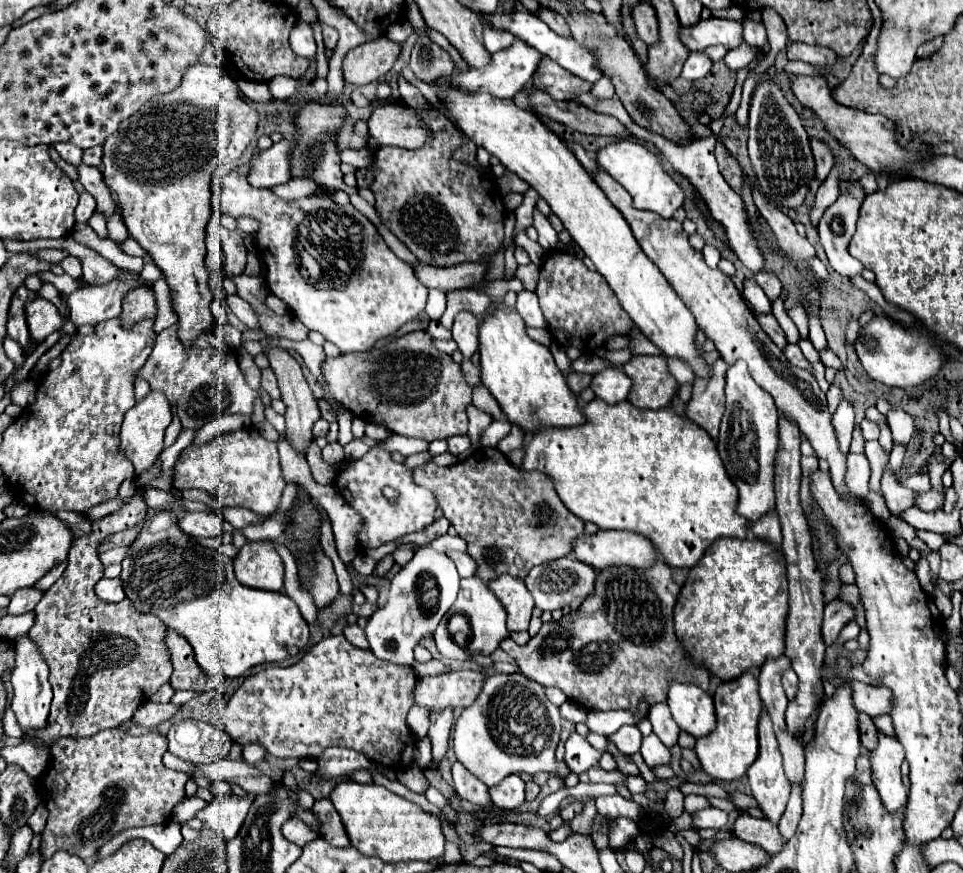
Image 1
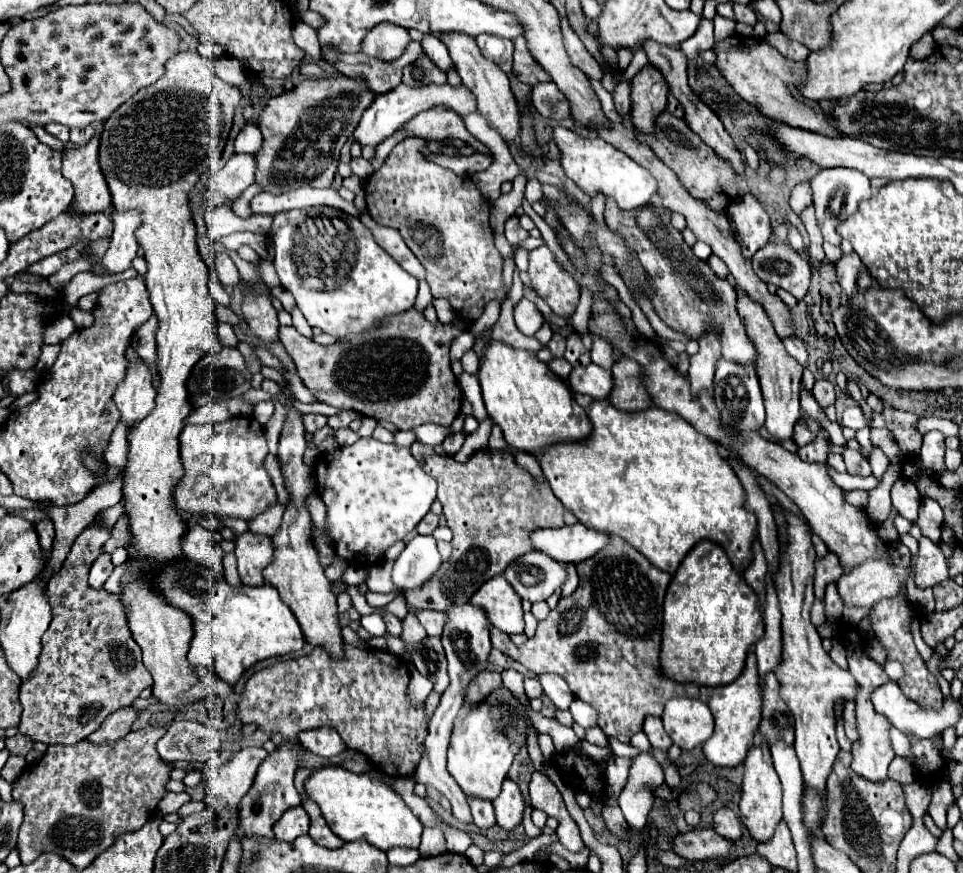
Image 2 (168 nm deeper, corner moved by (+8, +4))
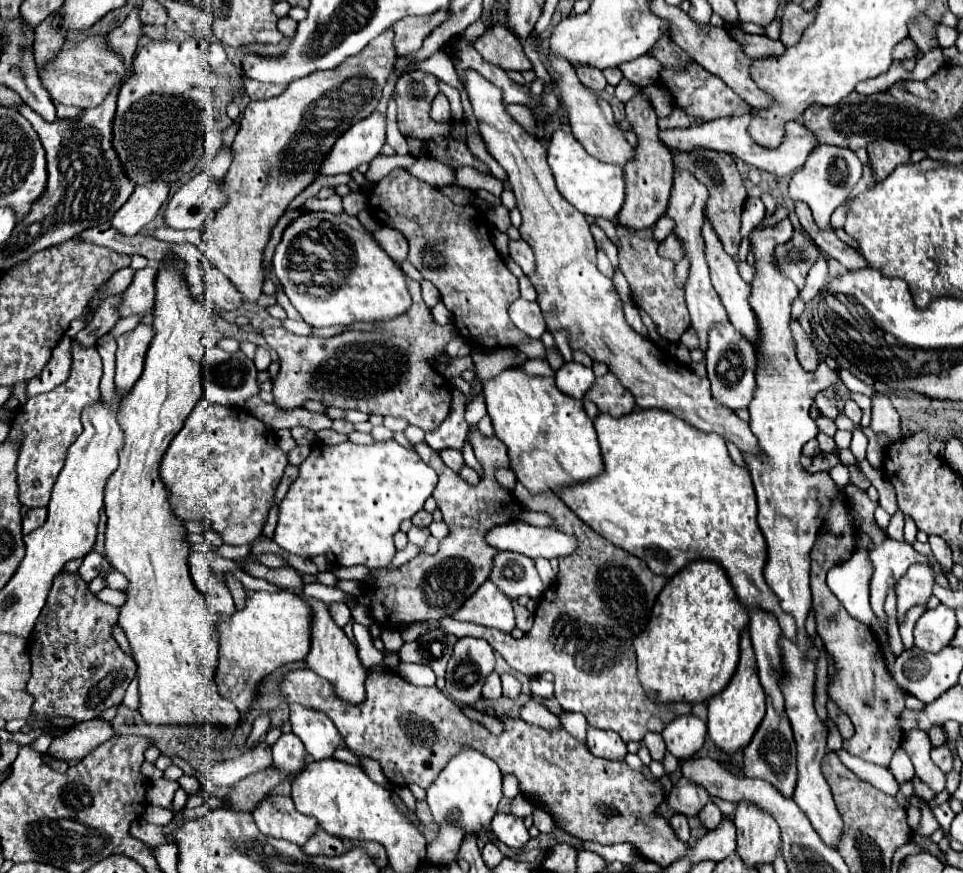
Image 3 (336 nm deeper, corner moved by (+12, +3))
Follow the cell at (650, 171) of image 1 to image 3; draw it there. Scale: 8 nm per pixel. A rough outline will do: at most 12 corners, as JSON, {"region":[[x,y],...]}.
{"region":[[569,129],[549,139],[559,193],[617,219],[625,169],[589,155]]}

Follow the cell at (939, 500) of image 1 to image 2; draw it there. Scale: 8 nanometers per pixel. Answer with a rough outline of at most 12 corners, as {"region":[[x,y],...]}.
{"region":[[899,478],[891,488],[893,508],[917,520],[921,498],[913,482]]}

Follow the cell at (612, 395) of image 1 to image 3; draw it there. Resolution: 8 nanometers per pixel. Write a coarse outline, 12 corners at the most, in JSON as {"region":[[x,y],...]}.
{"region":[[565,363],[557,373],[557,387],[583,399],[595,383],[591,367]]}

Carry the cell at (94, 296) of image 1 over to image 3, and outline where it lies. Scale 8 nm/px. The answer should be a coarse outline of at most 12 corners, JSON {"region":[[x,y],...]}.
{"region":[[161,181],[135,187],[113,215],[121,235],[137,235],[157,217],[169,187]]}

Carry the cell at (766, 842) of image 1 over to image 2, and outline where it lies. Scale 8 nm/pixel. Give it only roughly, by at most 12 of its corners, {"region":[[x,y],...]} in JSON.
{"region":[[731,808],[713,814],[713,830],[729,840],[741,838],[741,818]]}

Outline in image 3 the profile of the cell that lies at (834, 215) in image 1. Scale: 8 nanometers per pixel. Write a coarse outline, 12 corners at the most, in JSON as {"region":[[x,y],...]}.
{"region":[[821,145],[789,183],[819,229],[861,179],[851,149]]}

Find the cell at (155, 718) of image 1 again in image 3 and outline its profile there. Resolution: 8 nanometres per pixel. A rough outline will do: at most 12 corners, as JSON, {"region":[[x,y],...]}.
{"region":[[109,721],[79,723],[51,743],[49,755],[71,761],[109,741]]}

